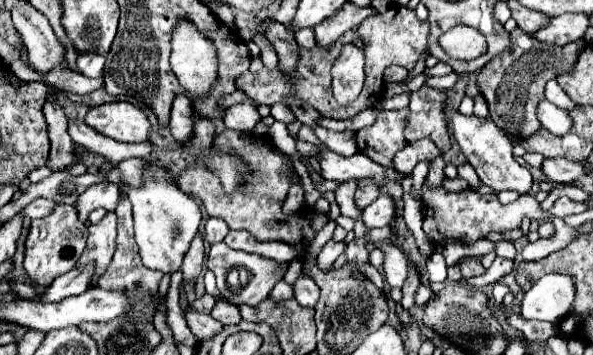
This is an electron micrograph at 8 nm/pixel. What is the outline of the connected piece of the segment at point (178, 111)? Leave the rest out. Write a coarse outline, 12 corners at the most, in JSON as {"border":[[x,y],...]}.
{"border":[[176,95],[170,111],[170,133],[186,141],[192,131],[190,101]]}

